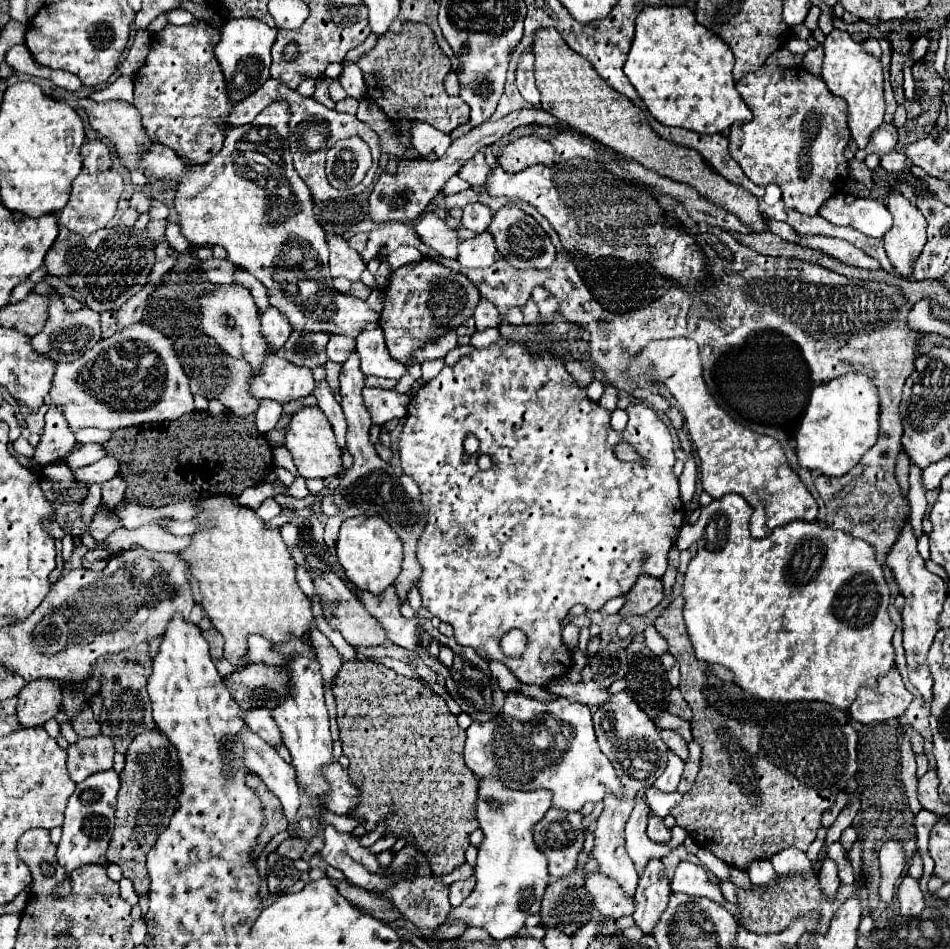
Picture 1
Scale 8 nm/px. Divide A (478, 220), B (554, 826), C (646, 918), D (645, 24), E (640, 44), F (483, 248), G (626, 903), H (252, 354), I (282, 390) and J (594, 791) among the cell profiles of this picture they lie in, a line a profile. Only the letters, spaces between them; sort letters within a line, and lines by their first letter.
A
B
C
D E
F
G
H
I
J

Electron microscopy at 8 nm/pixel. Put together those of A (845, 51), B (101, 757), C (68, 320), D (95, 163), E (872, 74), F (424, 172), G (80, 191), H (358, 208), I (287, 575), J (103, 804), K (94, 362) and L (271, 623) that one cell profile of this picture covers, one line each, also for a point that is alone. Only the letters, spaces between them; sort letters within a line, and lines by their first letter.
A E
B
C
D
F
G
H
I L
J
K

